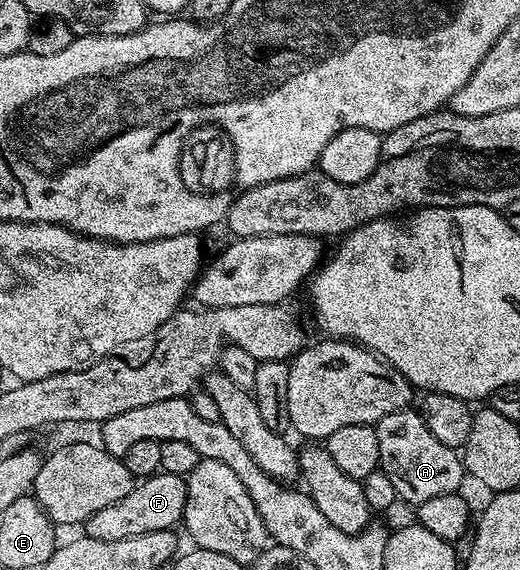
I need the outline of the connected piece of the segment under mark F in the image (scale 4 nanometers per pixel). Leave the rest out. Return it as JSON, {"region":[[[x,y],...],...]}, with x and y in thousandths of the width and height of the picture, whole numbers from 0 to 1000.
{"region":[[[306,826],[294,835],[279,835],[267,846],[256,847],[250,867],[242,867],[242,874],[227,874],[227,881],[212,881],[212,888],[188,895],[188,902],[173,902],[173,909],[158,921],[158,933],[173,944],[188,944],[188,951],[227,951],[235,944],[265,944],[273,937],[296,937],[296,930],[337,928],[352,914],[356,895],[356,837]]]}

